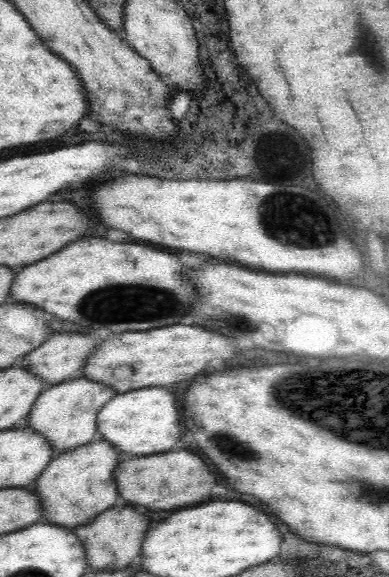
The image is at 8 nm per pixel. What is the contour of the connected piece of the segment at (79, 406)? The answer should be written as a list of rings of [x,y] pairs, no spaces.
[[[79,374],[65,382],[48,385],[36,399],[25,424],[46,436],[52,444],[53,457],[58,457],[66,450],[98,438],[98,411],[118,394],[116,389]]]

